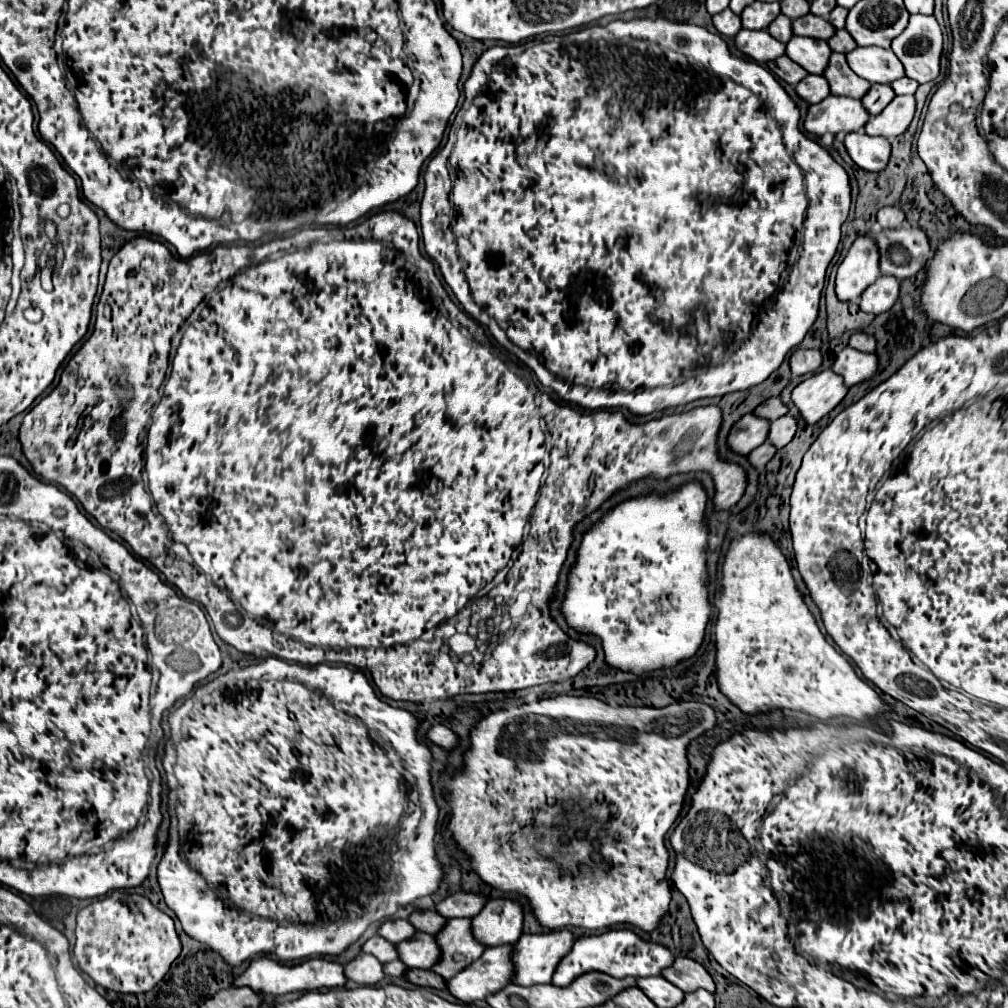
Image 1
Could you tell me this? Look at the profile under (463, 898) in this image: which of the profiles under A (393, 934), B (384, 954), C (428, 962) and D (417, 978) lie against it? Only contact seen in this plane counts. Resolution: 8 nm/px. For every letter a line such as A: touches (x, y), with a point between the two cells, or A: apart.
A: apart
B: apart
C: apart
D: apart

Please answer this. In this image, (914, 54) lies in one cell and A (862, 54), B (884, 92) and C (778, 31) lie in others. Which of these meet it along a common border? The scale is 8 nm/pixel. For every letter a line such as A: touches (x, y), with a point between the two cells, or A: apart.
A: touches (899, 60)
B: apart
C: apart

